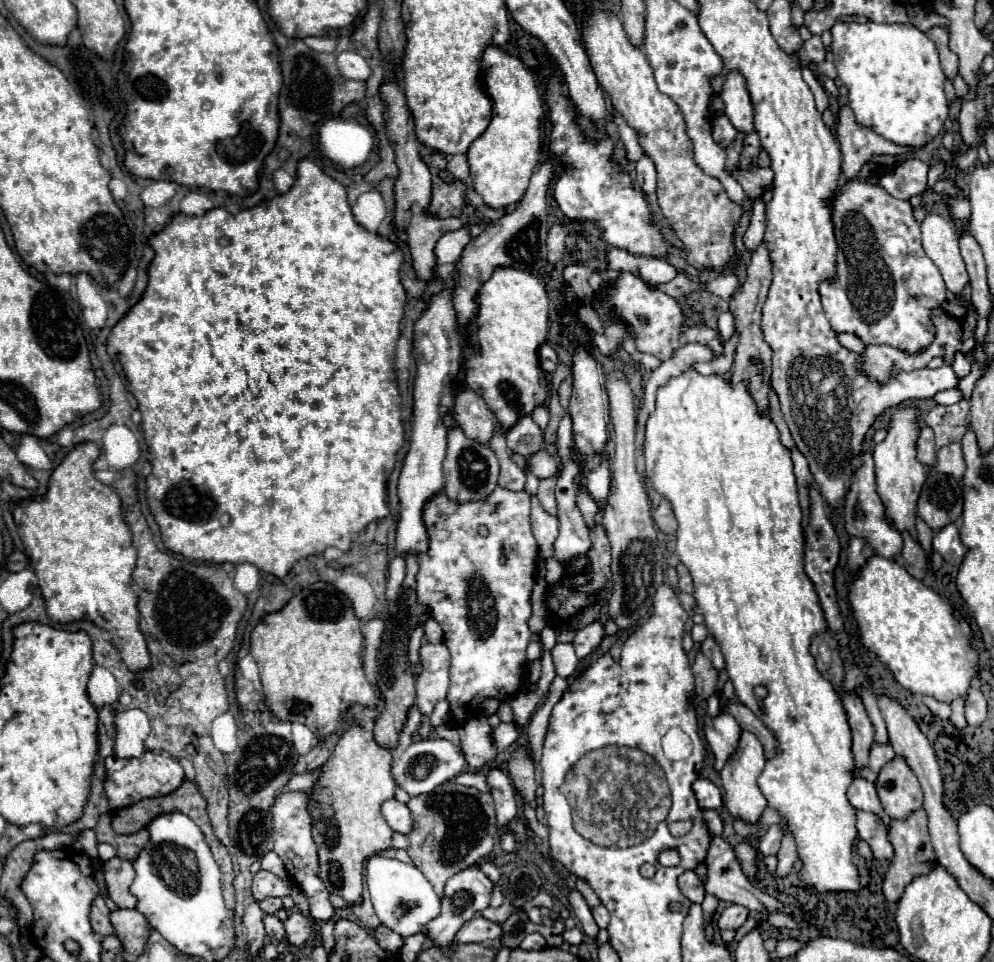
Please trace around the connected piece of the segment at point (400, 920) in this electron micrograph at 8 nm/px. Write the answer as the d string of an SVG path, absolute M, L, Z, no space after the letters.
M377 854L367 860L365 878L367 878L367 888L379 920L385 926L389 926L393 932L401 934L403 938L417 932L427 932L425 928L427 922L437 918L441 912L439 896L431 888L429 880L423 876L423 872L419 872L419 868L415 868L413 864L403 864L399 860L391 860Z

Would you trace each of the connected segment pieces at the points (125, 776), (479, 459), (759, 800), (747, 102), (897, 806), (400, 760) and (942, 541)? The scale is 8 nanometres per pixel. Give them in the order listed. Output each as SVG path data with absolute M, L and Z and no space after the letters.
M145 752L139 758L109 756L105 760L105 766L107 766L105 794L109 798L109 808L113 808L113 810L131 806L143 798L171 794L185 780L181 764L175 758L171 758L169 754L161 754L161 752Z
M455 426L447 434L447 454L443 460L443 476L445 476L447 498L457 500L459 504L477 502L477 500L485 500L497 488L499 462L487 444L479 444L477 440L467 438L463 430Z
M743 730L735 754L727 760L727 764L721 770L725 806L735 818L741 818L745 822L757 822L761 812L767 808L767 800L763 800L763 794L759 792L759 786L757 786L757 778L759 778L759 772L763 770L763 764L765 764L765 754L763 754L761 742L757 740L755 734Z
M731 70L721 88L721 100L725 104L725 114L733 126L741 132L753 132L753 104L741 72Z
M901 756L883 766L877 780L877 794L883 810L893 820L905 820L923 806L923 792L917 776Z
M431 738L431 740L413 742L407 750L403 750L403 756L397 754L393 760L393 766L391 766L391 774L405 792L409 792L411 796L419 796L419 794L431 792L433 788L447 782L455 774L465 772L465 766L467 766L467 760L465 760L463 752L459 752L449 740Z
M949 524L933 536L933 550L943 556L945 562L959 566L967 554L967 546L959 538L957 524Z

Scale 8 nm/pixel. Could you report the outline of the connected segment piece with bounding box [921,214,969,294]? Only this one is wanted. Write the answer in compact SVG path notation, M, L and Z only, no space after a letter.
M927 214L921 222L921 238L927 256L937 264L949 292L959 294L969 282L963 258L959 254L957 228L951 218Z

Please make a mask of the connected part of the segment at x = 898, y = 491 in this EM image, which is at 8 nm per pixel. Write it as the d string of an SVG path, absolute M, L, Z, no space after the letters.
M901 406L891 414L891 422L887 428L887 436L873 448L875 460L875 476L877 476L877 494L887 506L887 518L893 522L897 530L909 530L913 538L915 532L915 506L919 492L925 484L925 468L917 460L917 438L919 438L919 414L917 406Z

